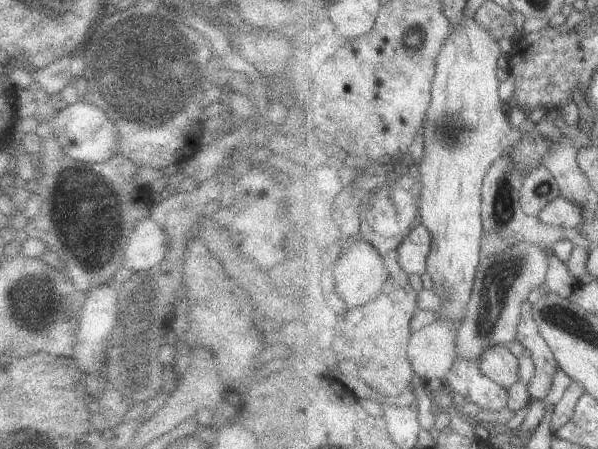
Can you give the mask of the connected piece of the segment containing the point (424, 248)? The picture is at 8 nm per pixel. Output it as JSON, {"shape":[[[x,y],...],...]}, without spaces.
{"shape":[[[418,222],[411,235],[399,246],[399,257],[403,269],[411,275],[428,273],[428,259],[432,250],[431,230]]]}

